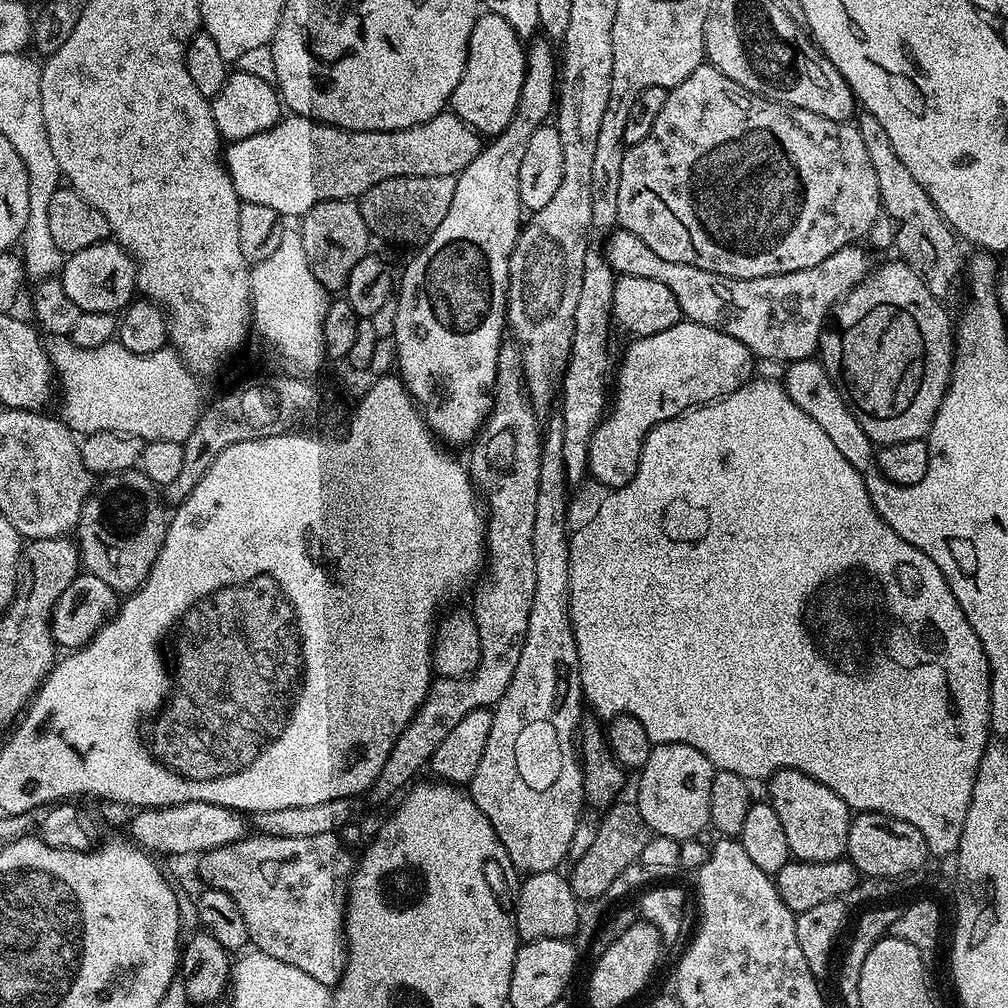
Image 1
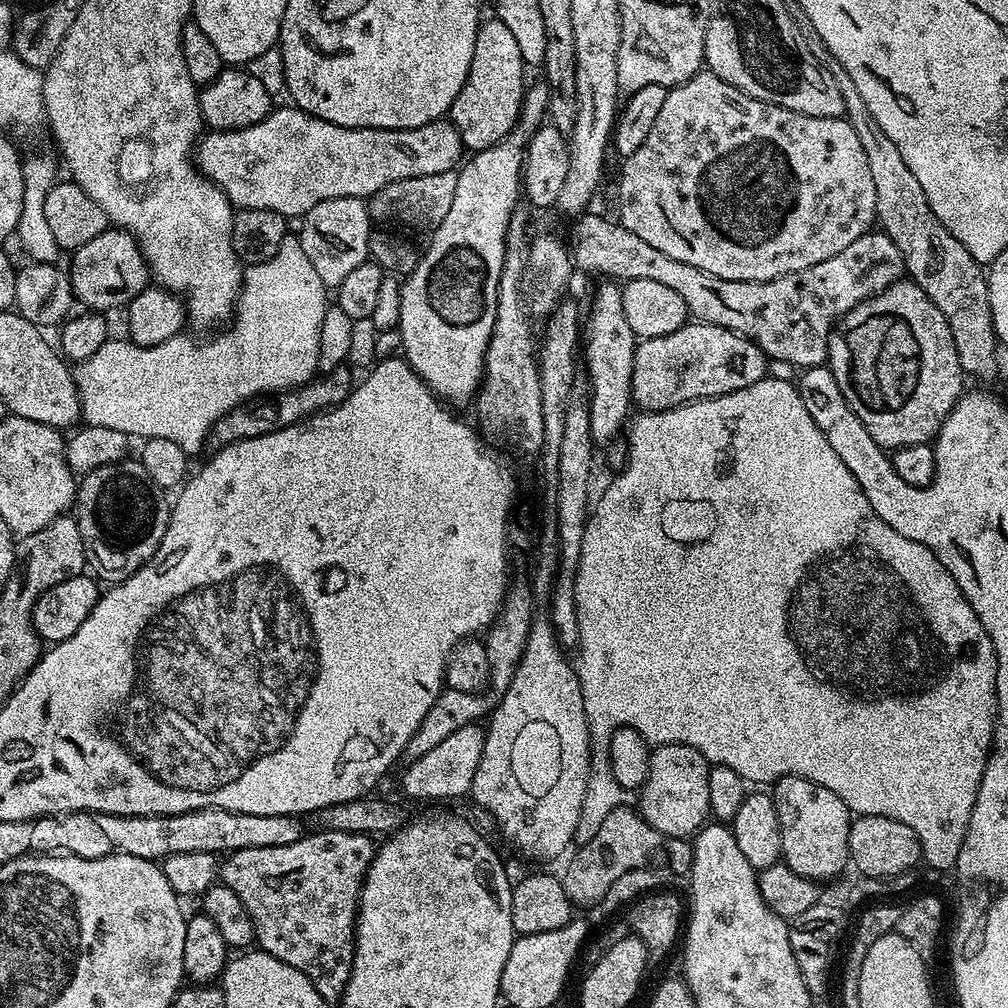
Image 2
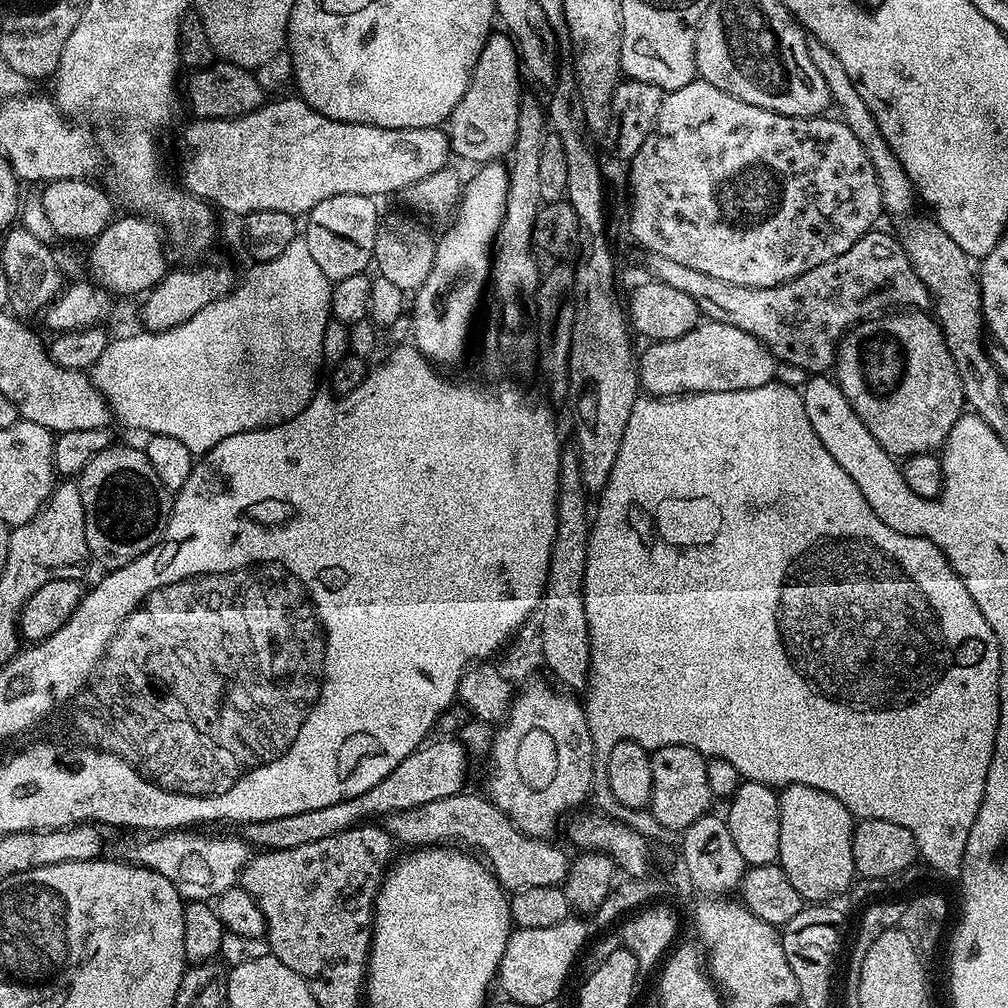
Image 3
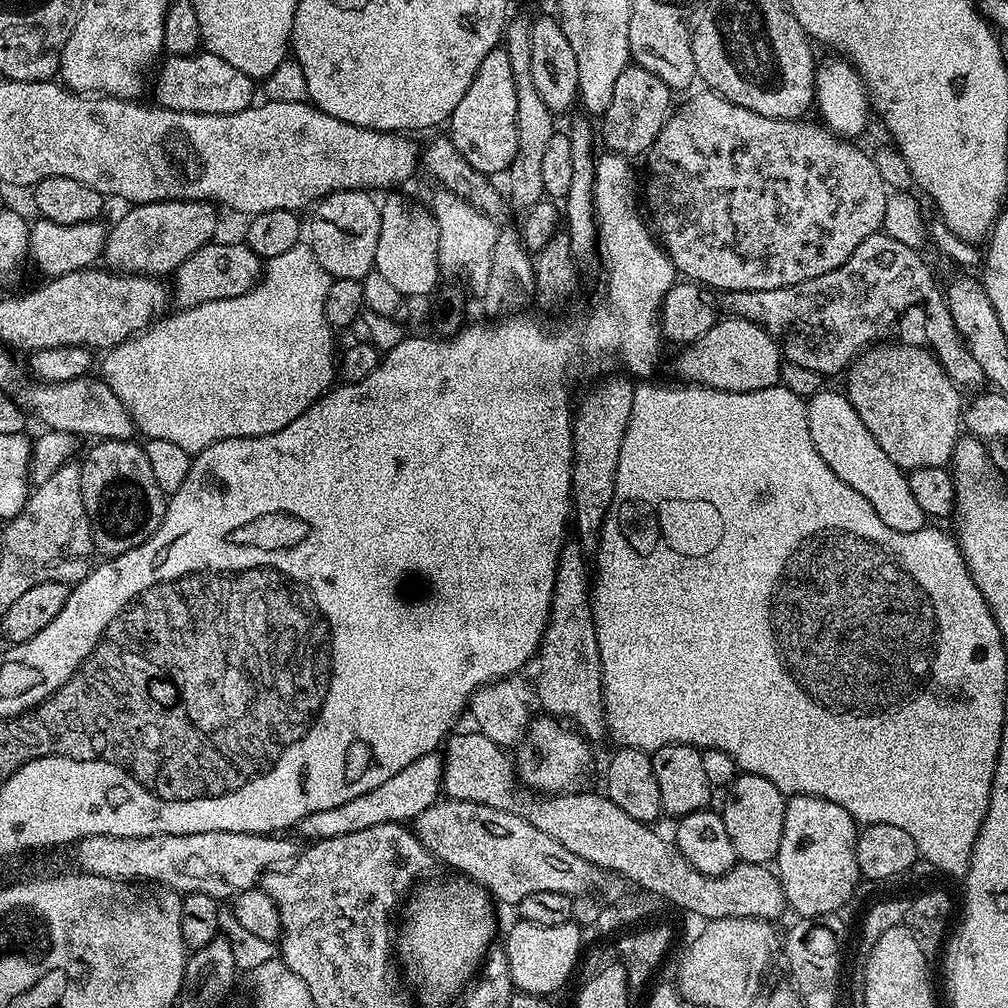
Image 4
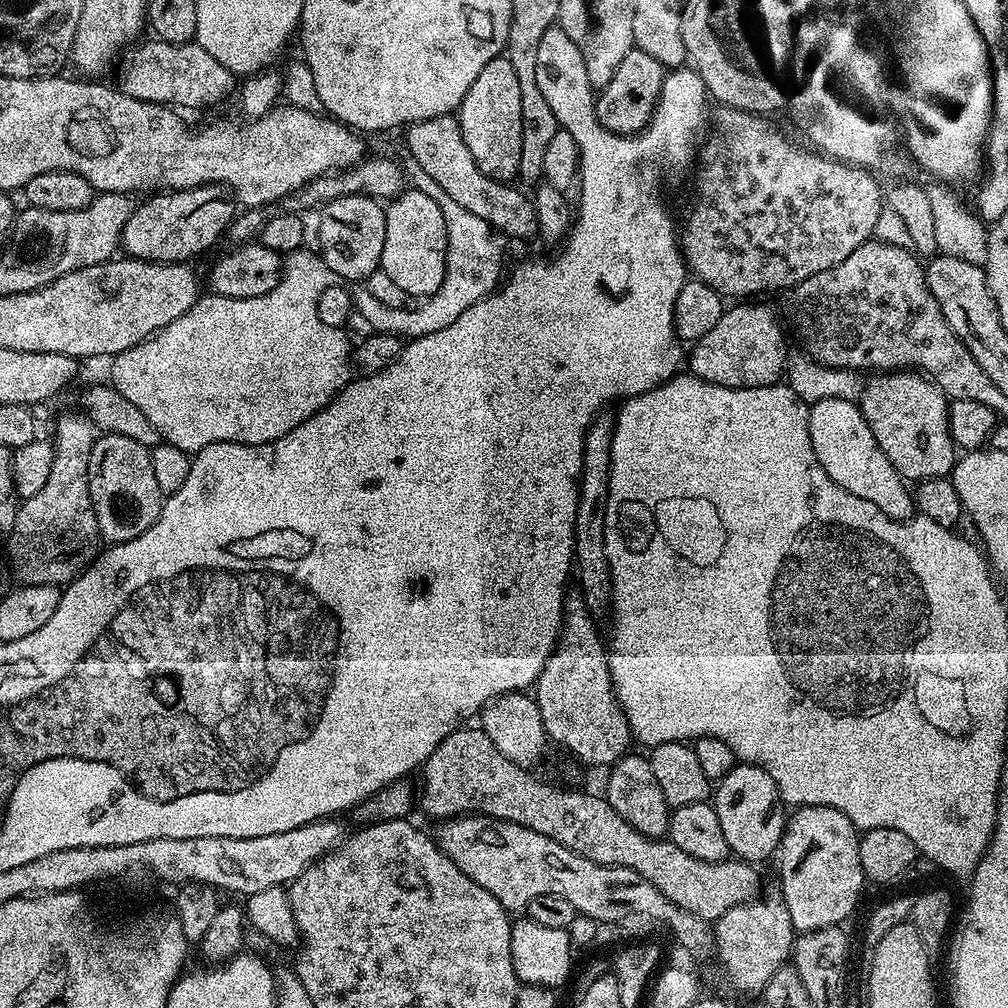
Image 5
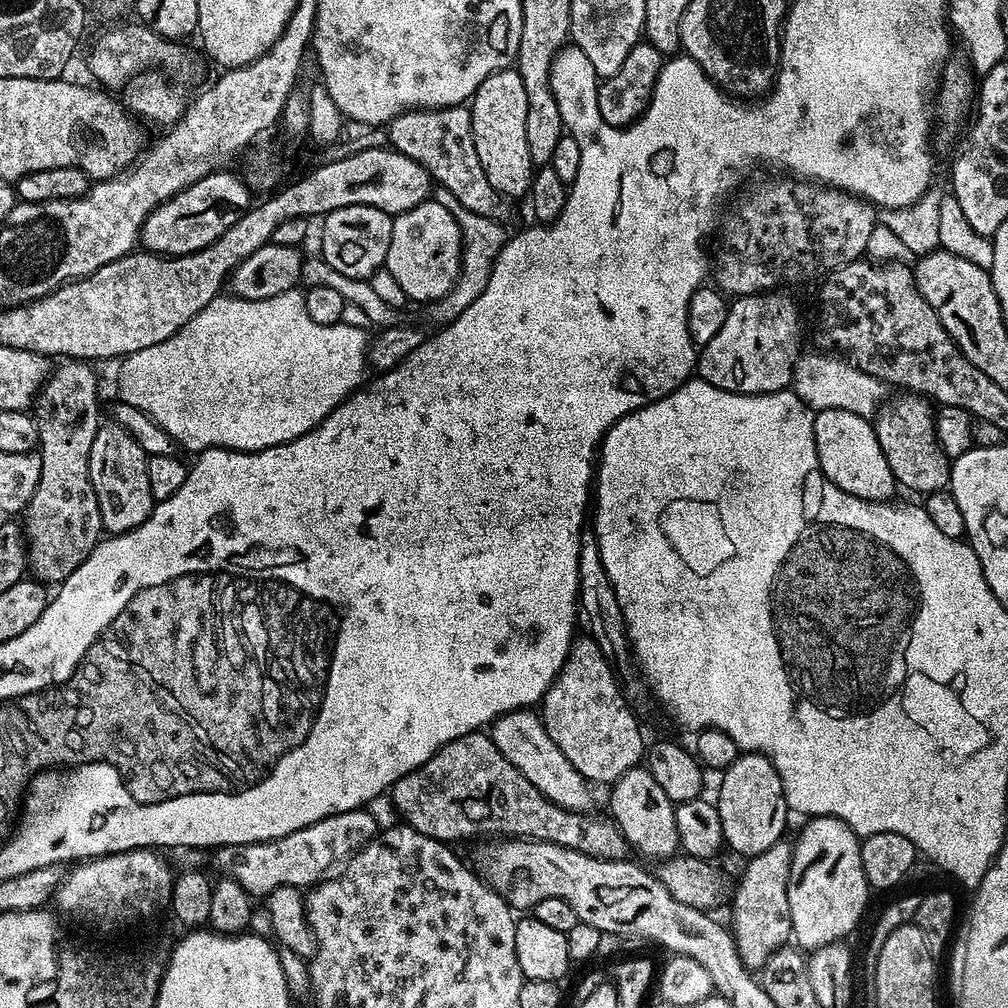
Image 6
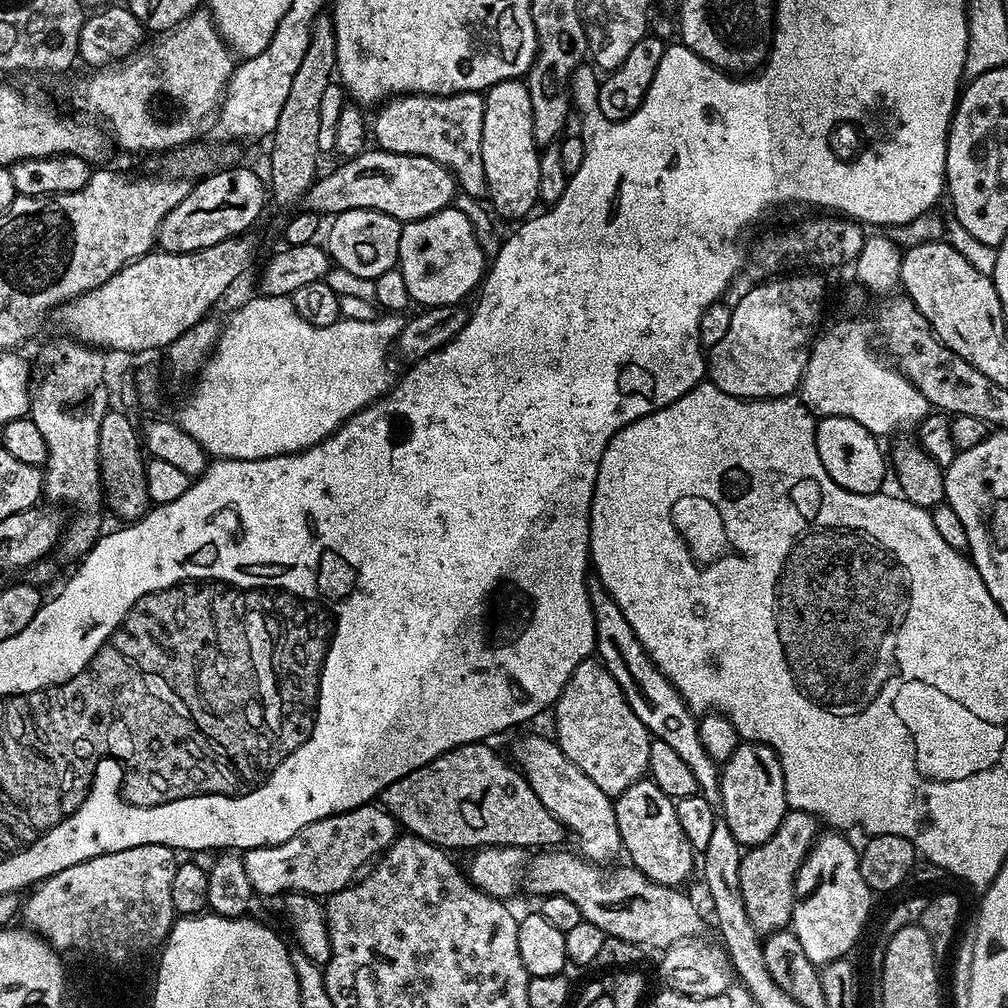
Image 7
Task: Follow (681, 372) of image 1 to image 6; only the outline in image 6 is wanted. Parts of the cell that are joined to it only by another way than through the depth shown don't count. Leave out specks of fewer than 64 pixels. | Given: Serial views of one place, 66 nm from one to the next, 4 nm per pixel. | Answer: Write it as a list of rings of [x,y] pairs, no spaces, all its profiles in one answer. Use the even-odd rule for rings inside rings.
[[[784,290],[756,292],[753,296],[738,296],[729,303],[722,330],[710,338],[698,352],[699,379],[734,394],[770,394],[785,391],[791,385],[794,366],[802,355],[800,348],[800,308]]]

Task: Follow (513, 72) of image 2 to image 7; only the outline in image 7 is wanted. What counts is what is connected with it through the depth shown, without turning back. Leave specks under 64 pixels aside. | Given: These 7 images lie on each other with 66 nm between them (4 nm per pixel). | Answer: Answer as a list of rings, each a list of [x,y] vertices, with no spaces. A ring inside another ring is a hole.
[[[523,79],[503,80],[483,93],[484,113],[482,114],[482,170],[487,199],[492,199],[491,211],[497,216],[505,216],[511,222],[520,222],[537,207],[538,162],[540,152],[534,138],[534,116],[530,110],[530,94]]]

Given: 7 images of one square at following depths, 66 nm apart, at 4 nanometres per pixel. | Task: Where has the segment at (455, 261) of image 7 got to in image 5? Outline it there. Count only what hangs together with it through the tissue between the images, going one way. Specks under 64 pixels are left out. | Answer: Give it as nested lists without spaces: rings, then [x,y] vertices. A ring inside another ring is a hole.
[[[409,187],[384,208],[386,242],[382,246],[379,269],[405,292],[408,298],[425,298],[442,286],[447,264],[447,228],[437,203]]]

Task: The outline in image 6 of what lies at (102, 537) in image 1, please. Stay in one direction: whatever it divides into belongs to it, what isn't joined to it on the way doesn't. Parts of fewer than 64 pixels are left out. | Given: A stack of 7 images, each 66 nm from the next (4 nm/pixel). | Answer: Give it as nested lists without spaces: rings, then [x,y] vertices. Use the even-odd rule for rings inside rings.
[[[115,422],[105,423],[96,432],[94,446],[90,446],[90,482],[98,498],[98,510],[108,534],[129,532],[152,516],[154,501],[150,494],[150,478],[146,474],[149,456],[138,442]]]

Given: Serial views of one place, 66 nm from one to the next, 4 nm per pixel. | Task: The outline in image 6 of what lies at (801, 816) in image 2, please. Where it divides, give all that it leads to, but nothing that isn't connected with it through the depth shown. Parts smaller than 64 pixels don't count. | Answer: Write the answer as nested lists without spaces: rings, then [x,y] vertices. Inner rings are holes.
[[[813,816],[803,821],[804,829],[797,834],[792,844],[788,905],[790,906],[790,936],[801,949],[815,950],[827,944],[839,944],[860,924],[864,907],[868,904],[870,885],[862,870],[861,837],[833,816]]]

